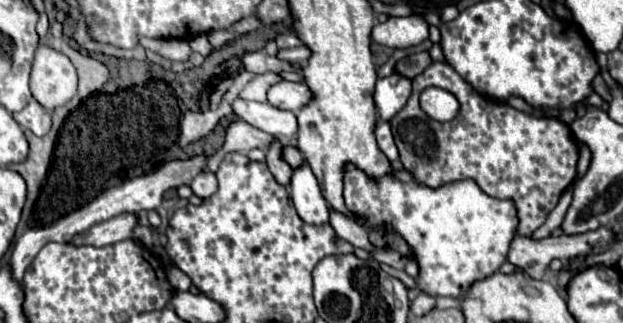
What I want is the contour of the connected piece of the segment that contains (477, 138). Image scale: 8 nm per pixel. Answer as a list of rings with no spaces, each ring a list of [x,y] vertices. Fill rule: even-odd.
[[[443,62],[431,64],[425,72],[415,76],[411,84],[413,92],[405,108],[391,120],[393,138],[405,170],[413,172],[417,182],[431,188],[473,178],[485,194],[515,200],[519,234],[531,236],[555,208],[561,192],[575,180],[579,150],[569,126],[557,118],[533,118],[509,104],[477,94]],[[427,86],[439,86],[459,100],[461,110],[451,122],[435,122],[419,108],[419,94]]]

